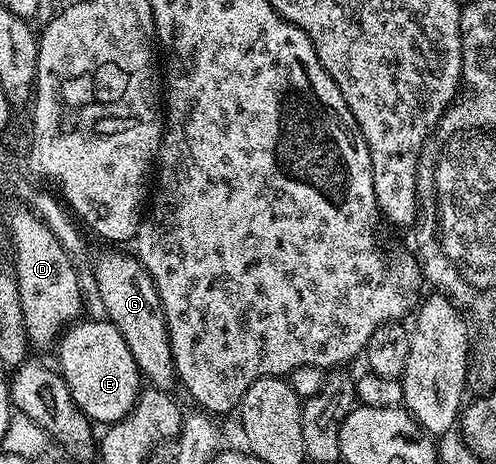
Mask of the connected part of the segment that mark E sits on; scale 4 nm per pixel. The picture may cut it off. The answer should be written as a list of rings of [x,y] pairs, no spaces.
[[[80,319],[68,325],[57,342],[58,349],[57,372],[65,379],[77,407],[92,423],[100,421],[100,426],[106,427],[129,415],[141,392],[141,374],[112,321]]]

